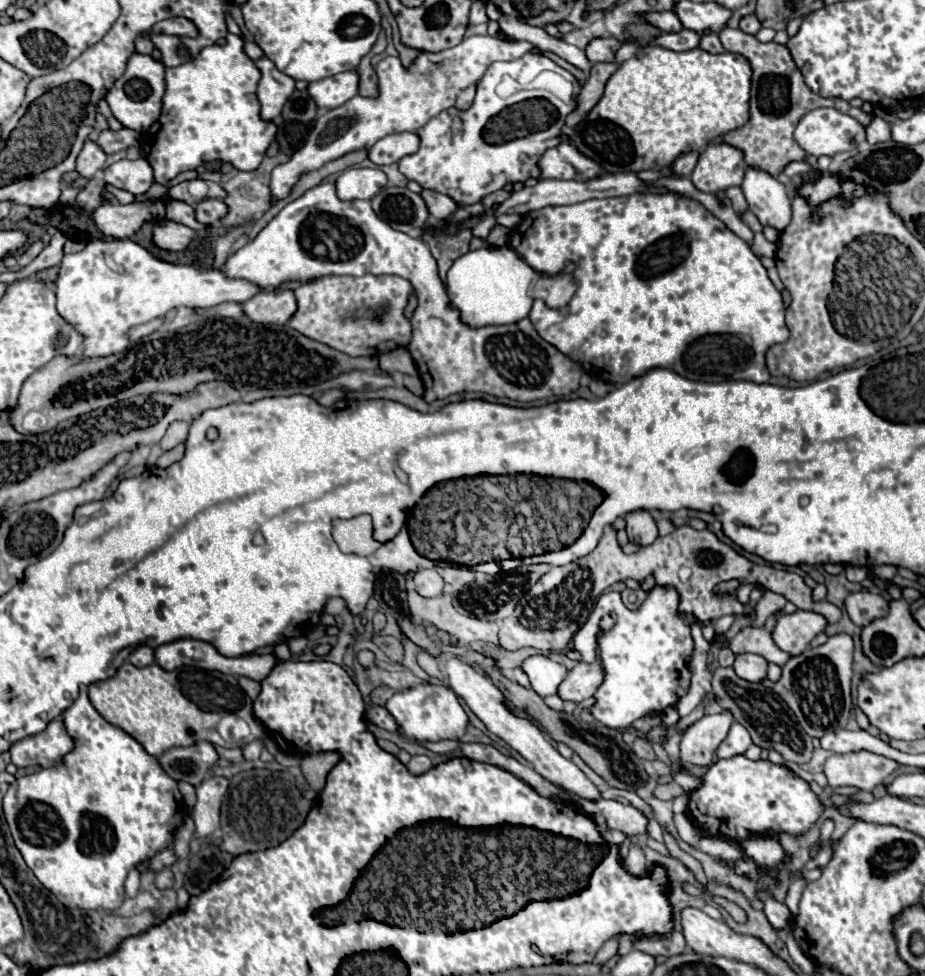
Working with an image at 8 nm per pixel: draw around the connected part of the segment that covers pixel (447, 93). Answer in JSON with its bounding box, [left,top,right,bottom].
[270,36,530,204]

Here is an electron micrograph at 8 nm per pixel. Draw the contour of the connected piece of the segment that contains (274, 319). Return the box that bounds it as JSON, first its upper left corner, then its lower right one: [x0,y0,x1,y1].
[244,290,296,324]

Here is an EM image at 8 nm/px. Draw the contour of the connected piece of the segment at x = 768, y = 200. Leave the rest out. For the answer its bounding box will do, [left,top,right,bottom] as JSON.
[742,166,790,232]

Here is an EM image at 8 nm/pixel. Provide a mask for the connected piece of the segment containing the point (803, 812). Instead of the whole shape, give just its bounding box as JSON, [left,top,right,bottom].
[688,756,822,840]

